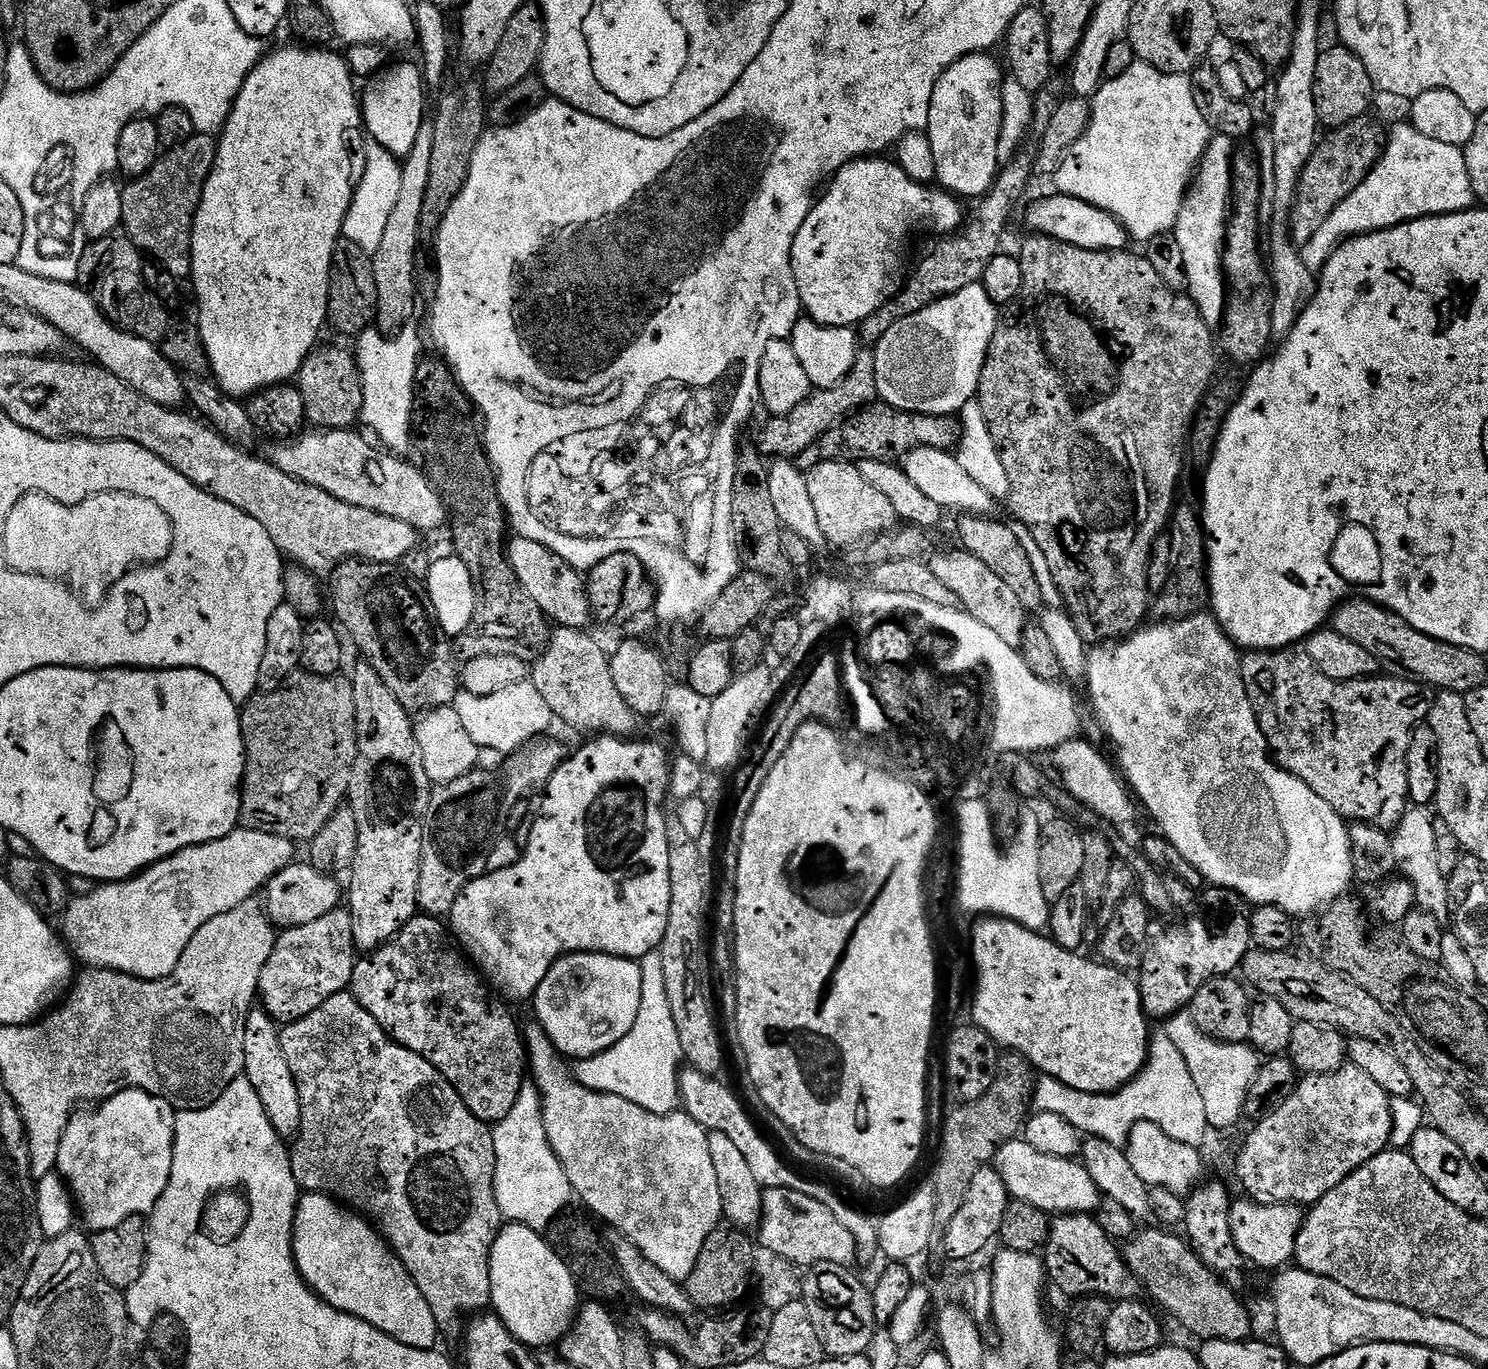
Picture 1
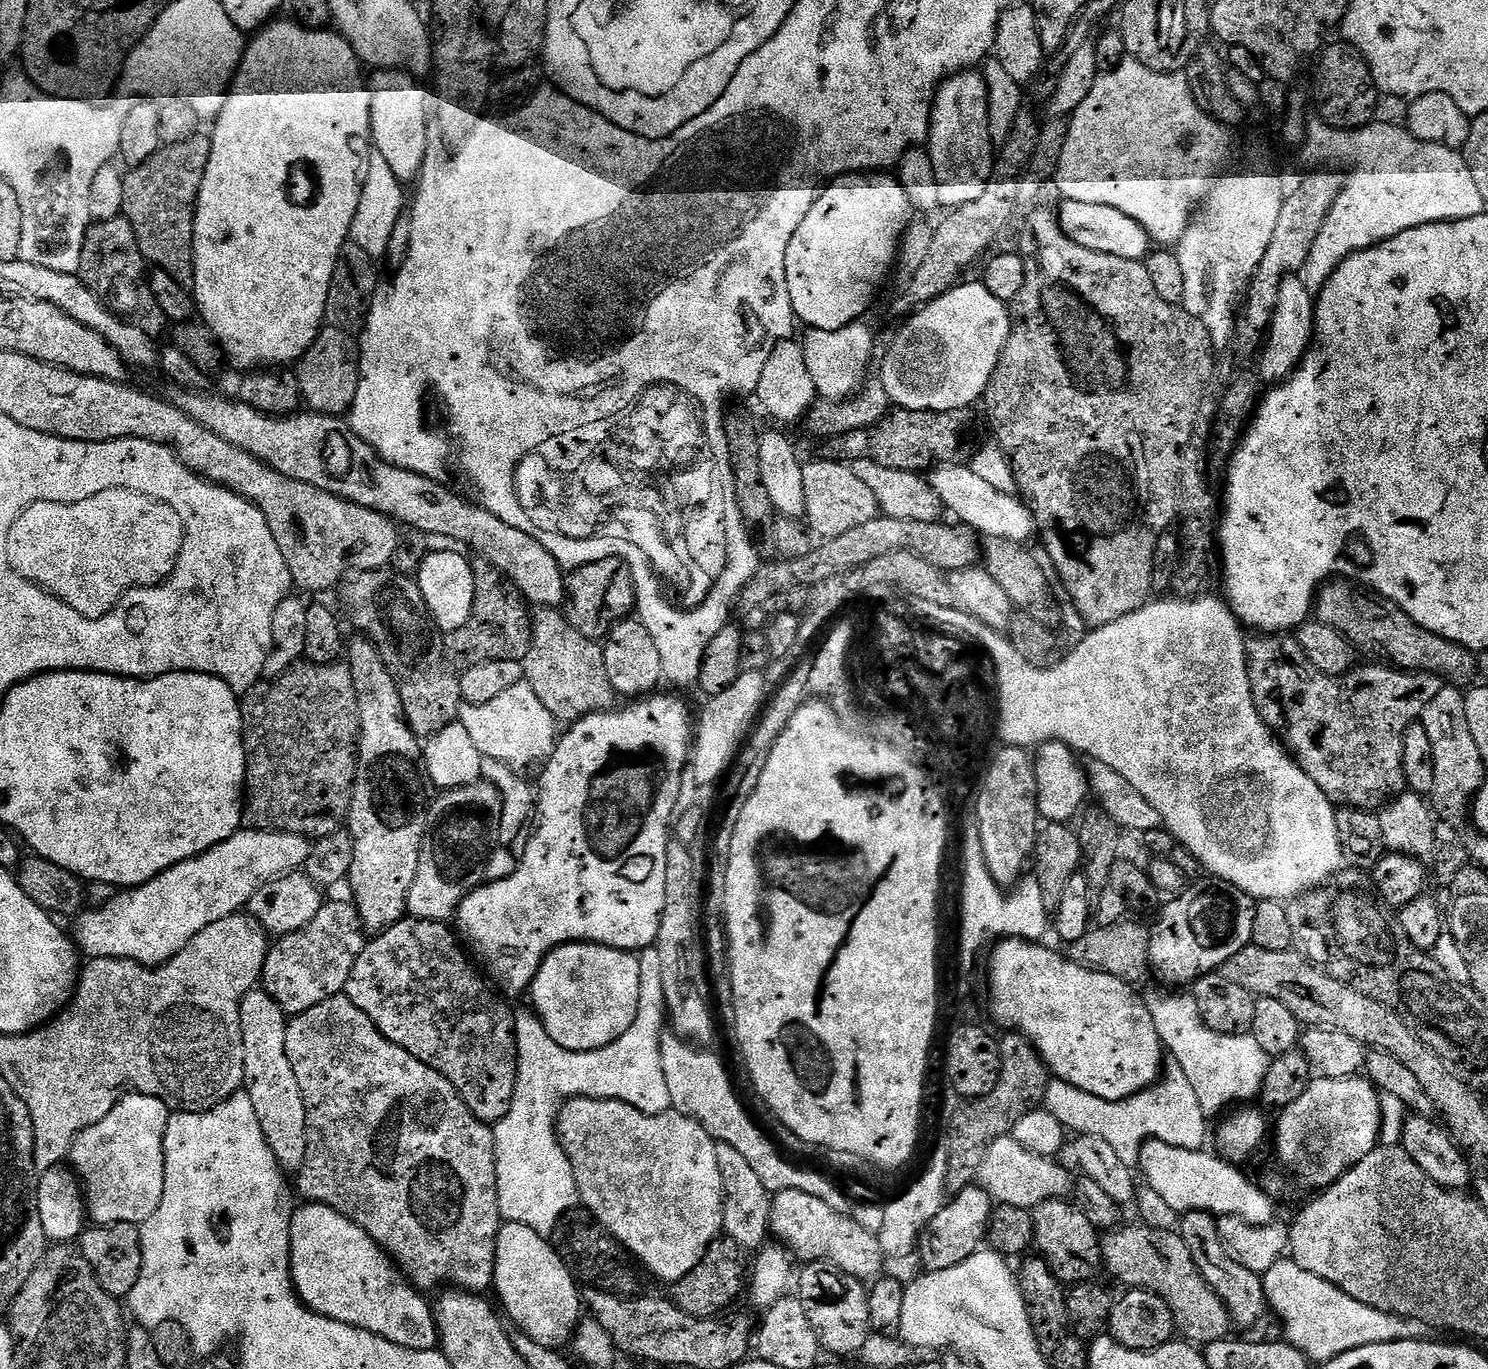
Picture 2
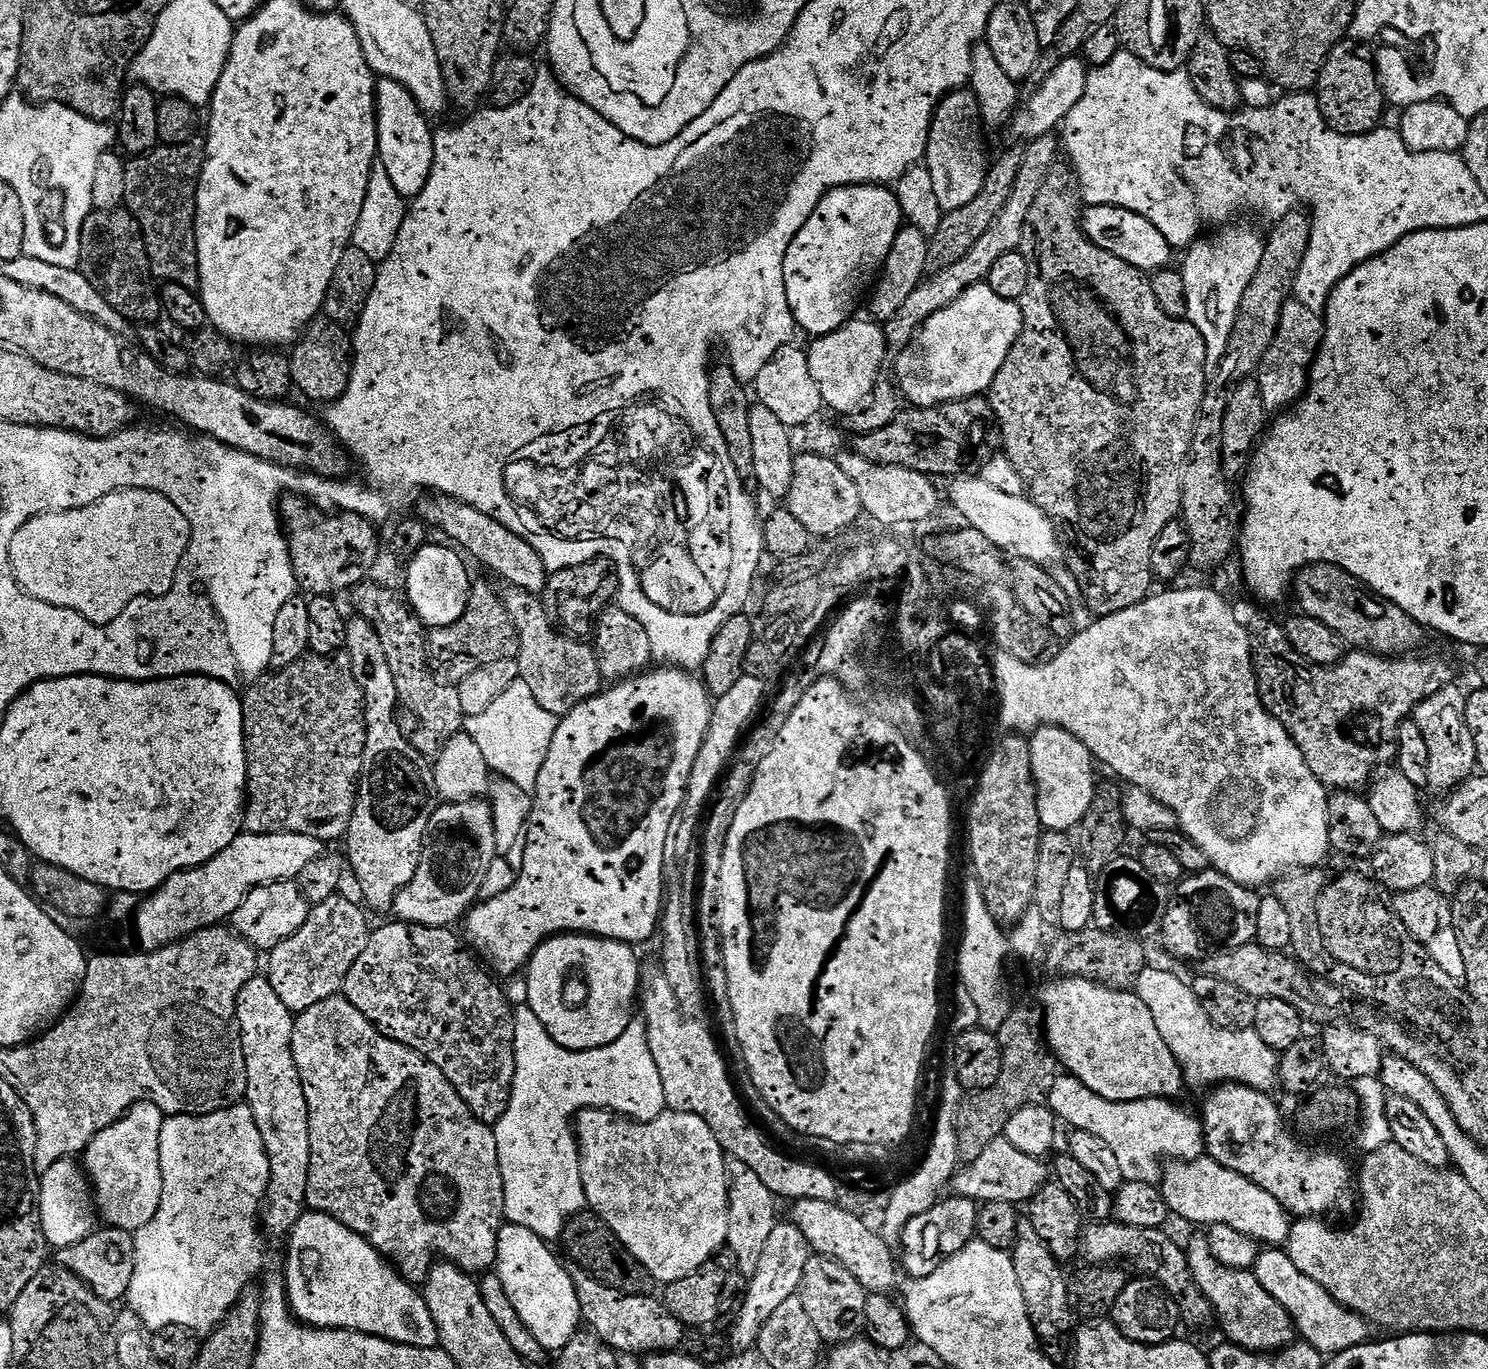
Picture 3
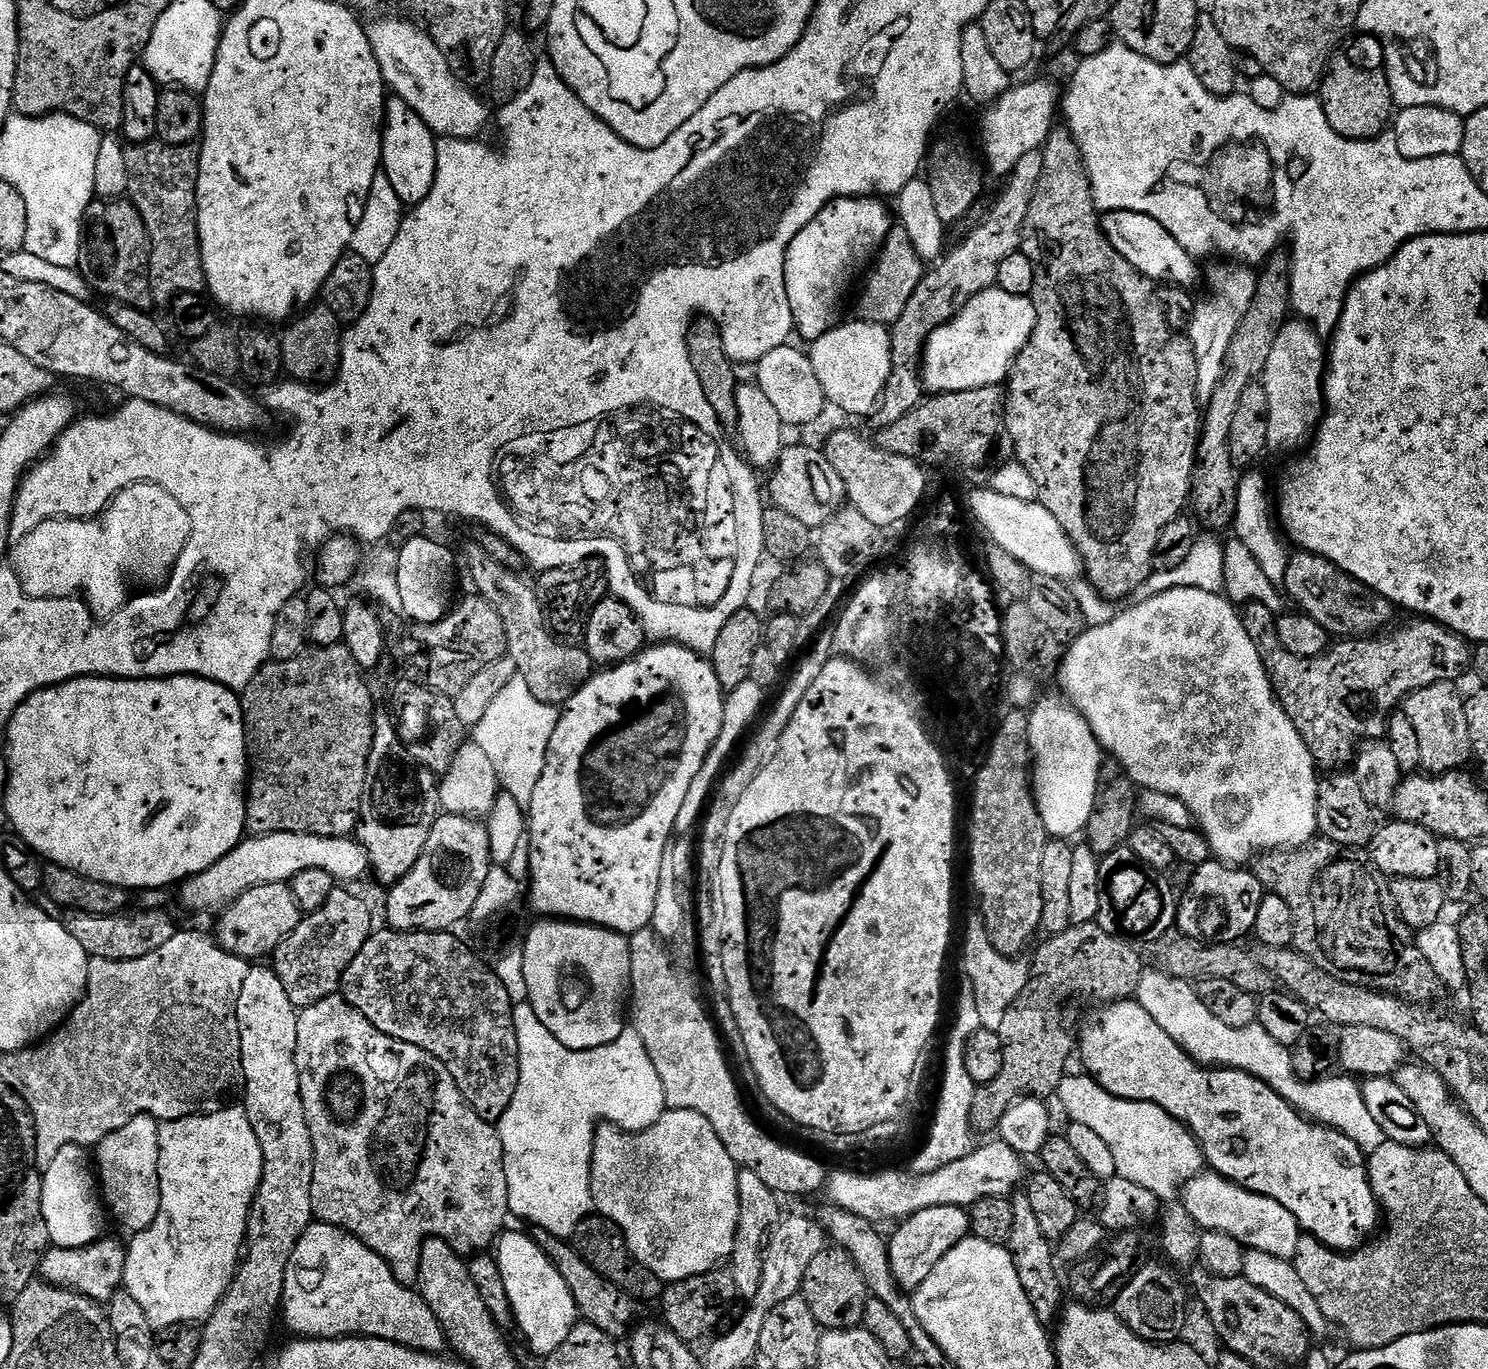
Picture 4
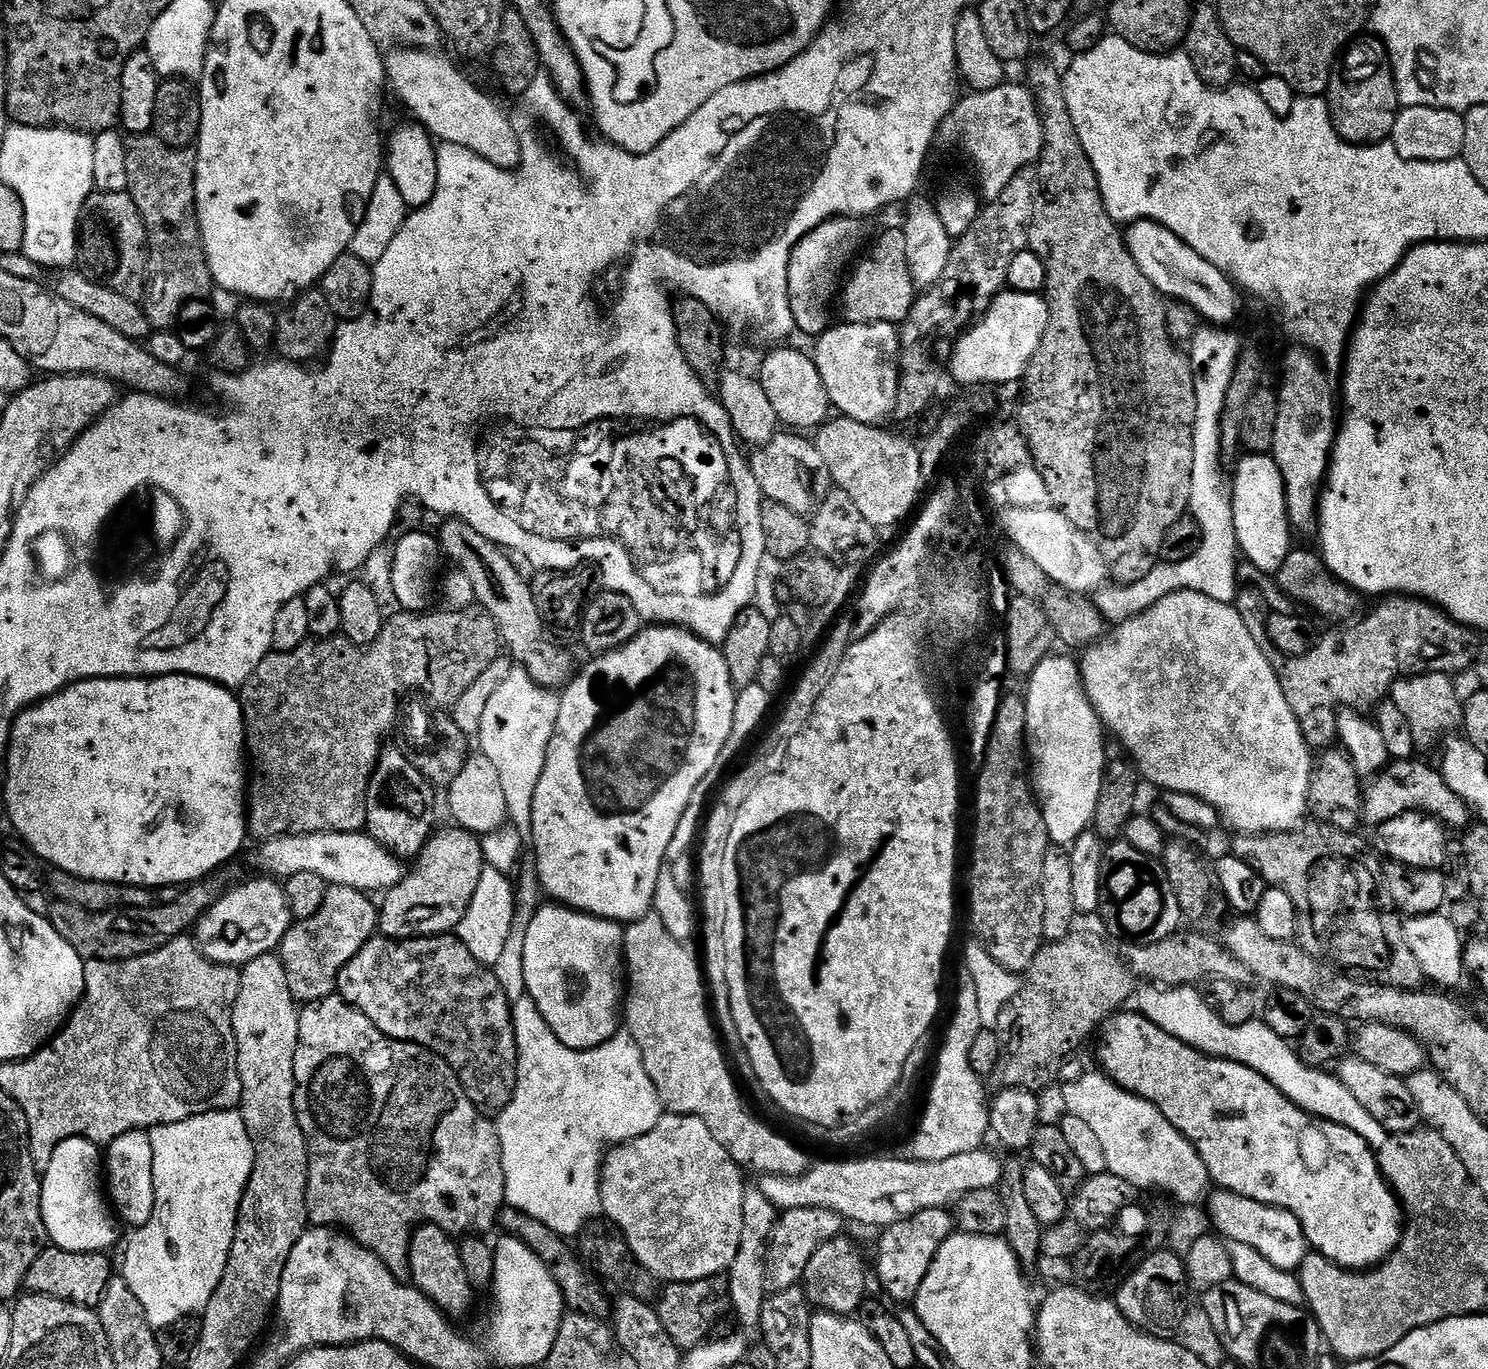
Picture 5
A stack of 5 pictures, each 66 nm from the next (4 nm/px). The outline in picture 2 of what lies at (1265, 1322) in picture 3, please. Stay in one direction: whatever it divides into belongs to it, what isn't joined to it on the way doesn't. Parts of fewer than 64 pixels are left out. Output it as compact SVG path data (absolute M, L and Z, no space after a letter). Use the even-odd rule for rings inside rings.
M1186 1212L1181 1215L1178 1225L1180 1236L1190 1249L1190 1258L1194 1258L1194 1266L1210 1282L1210 1286L1218 1298L1226 1306L1233 1325L1237 1329L1252 1328L1264 1315L1269 1315L1268 1299L1264 1293L1264 1281L1261 1273L1246 1270L1242 1262L1234 1259L1227 1246L1222 1242L1222 1234L1217 1217L1210 1212Z

